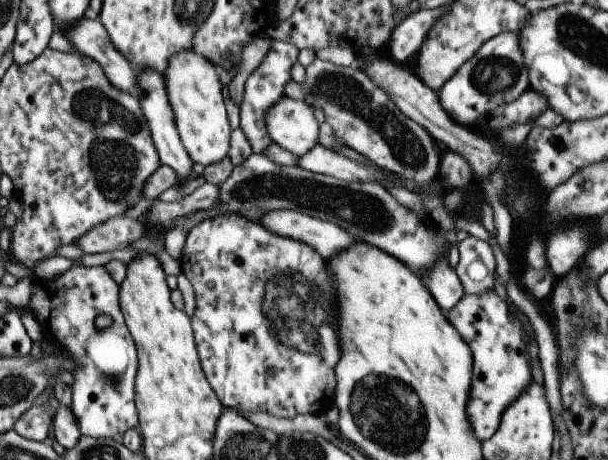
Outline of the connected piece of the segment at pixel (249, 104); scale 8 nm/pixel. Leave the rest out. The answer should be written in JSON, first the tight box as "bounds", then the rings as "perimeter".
{"bounds":[238,40,299,154],"perimeter":[[[271,40],[270,47],[261,63],[252,73],[249,73],[243,83],[243,97],[238,106],[239,128],[245,134],[252,153],[262,154],[271,145],[271,139],[265,129],[265,115],[267,115],[267,109],[284,96],[283,87],[291,80],[291,67],[296,62],[298,52],[299,49],[291,43]]]}

